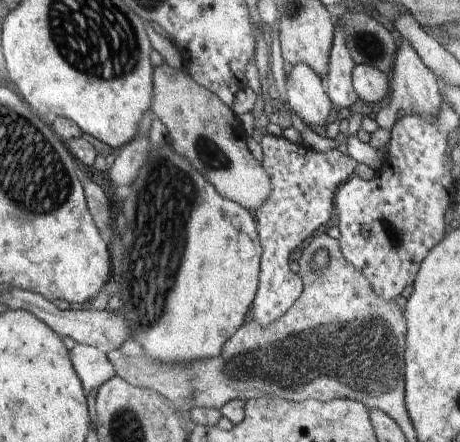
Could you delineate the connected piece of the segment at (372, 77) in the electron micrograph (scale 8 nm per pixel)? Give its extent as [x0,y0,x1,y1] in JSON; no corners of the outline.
[352,65,389,102]

